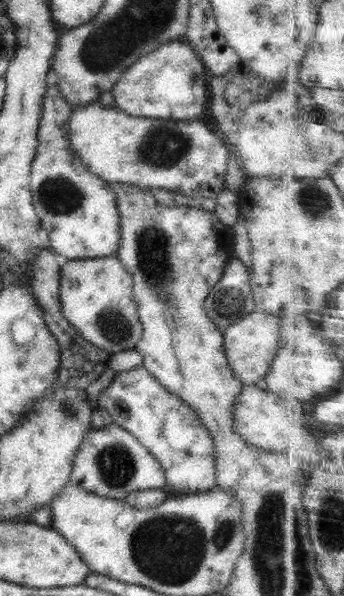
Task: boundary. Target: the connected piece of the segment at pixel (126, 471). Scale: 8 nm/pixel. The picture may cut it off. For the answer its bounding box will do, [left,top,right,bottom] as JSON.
[70,422,167,500]

